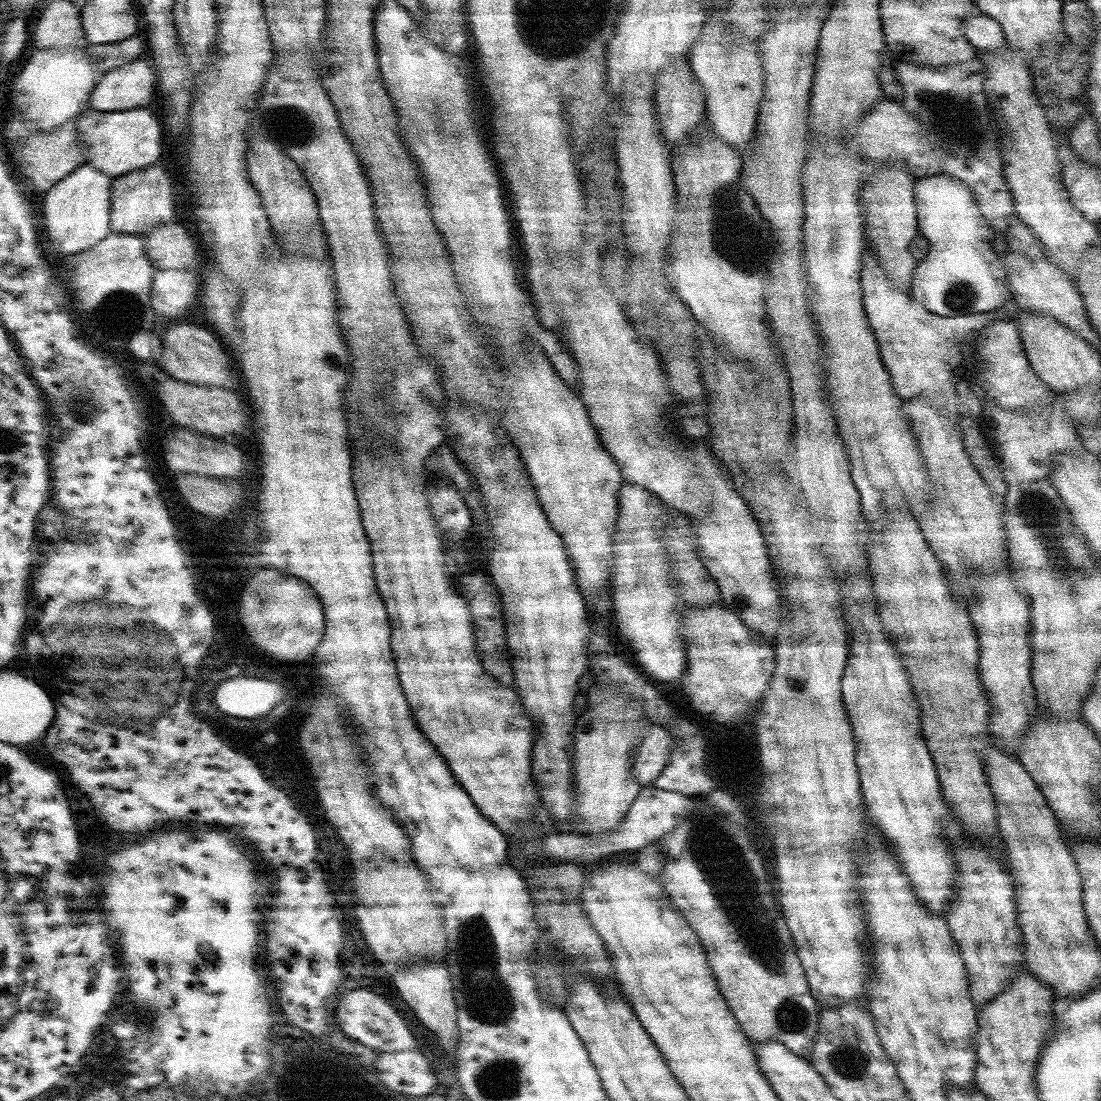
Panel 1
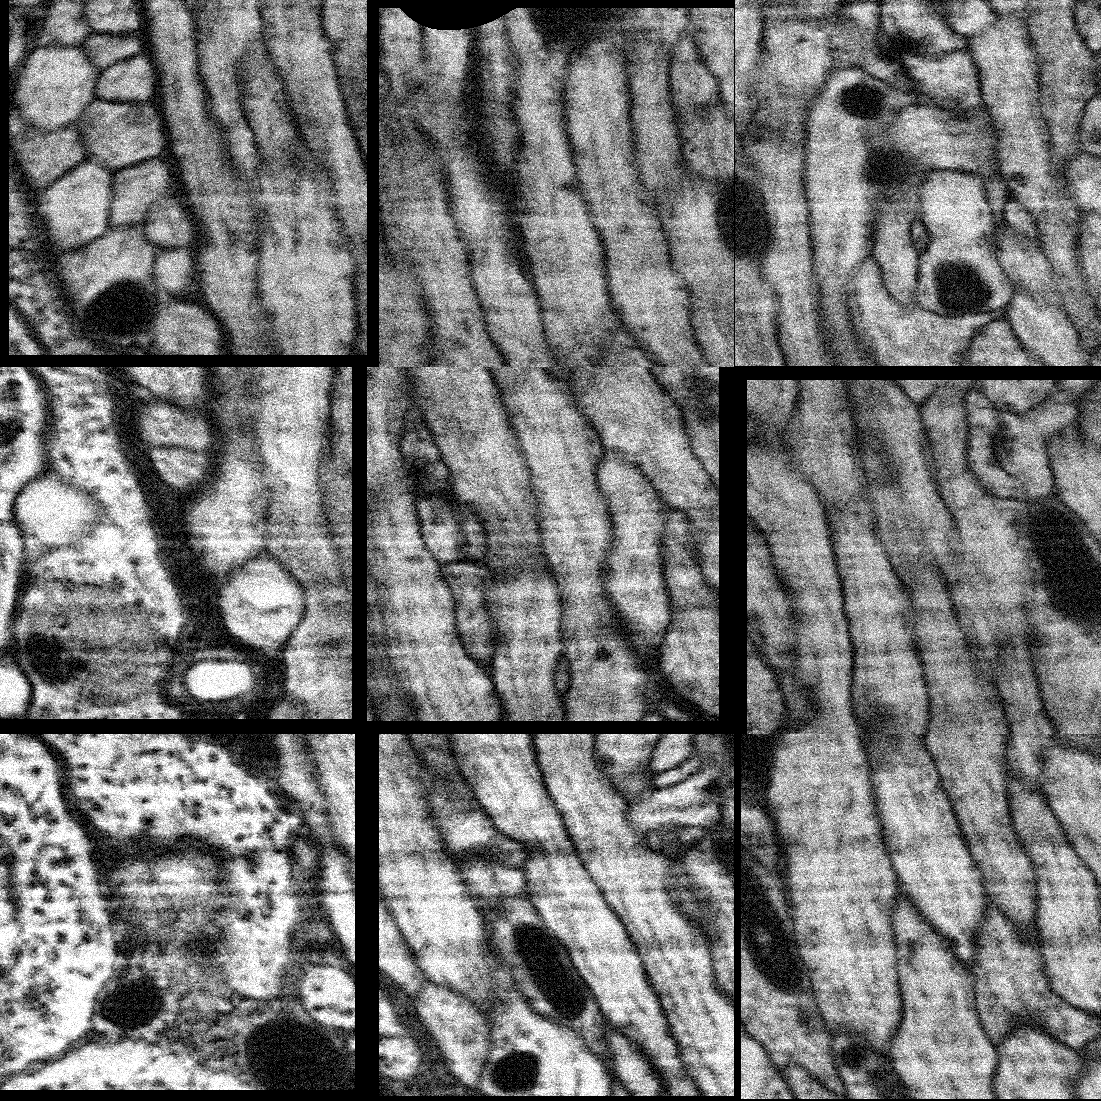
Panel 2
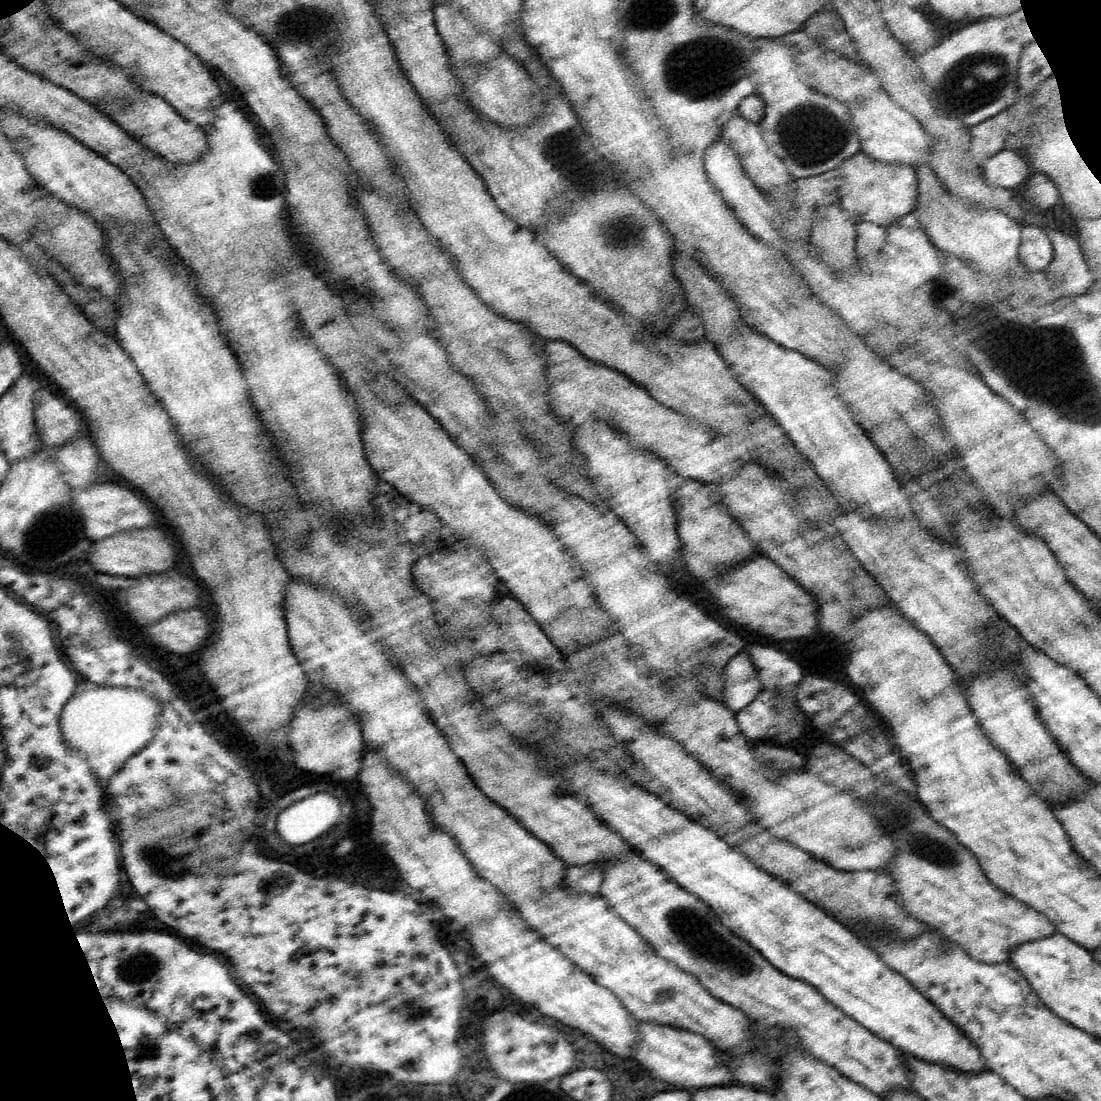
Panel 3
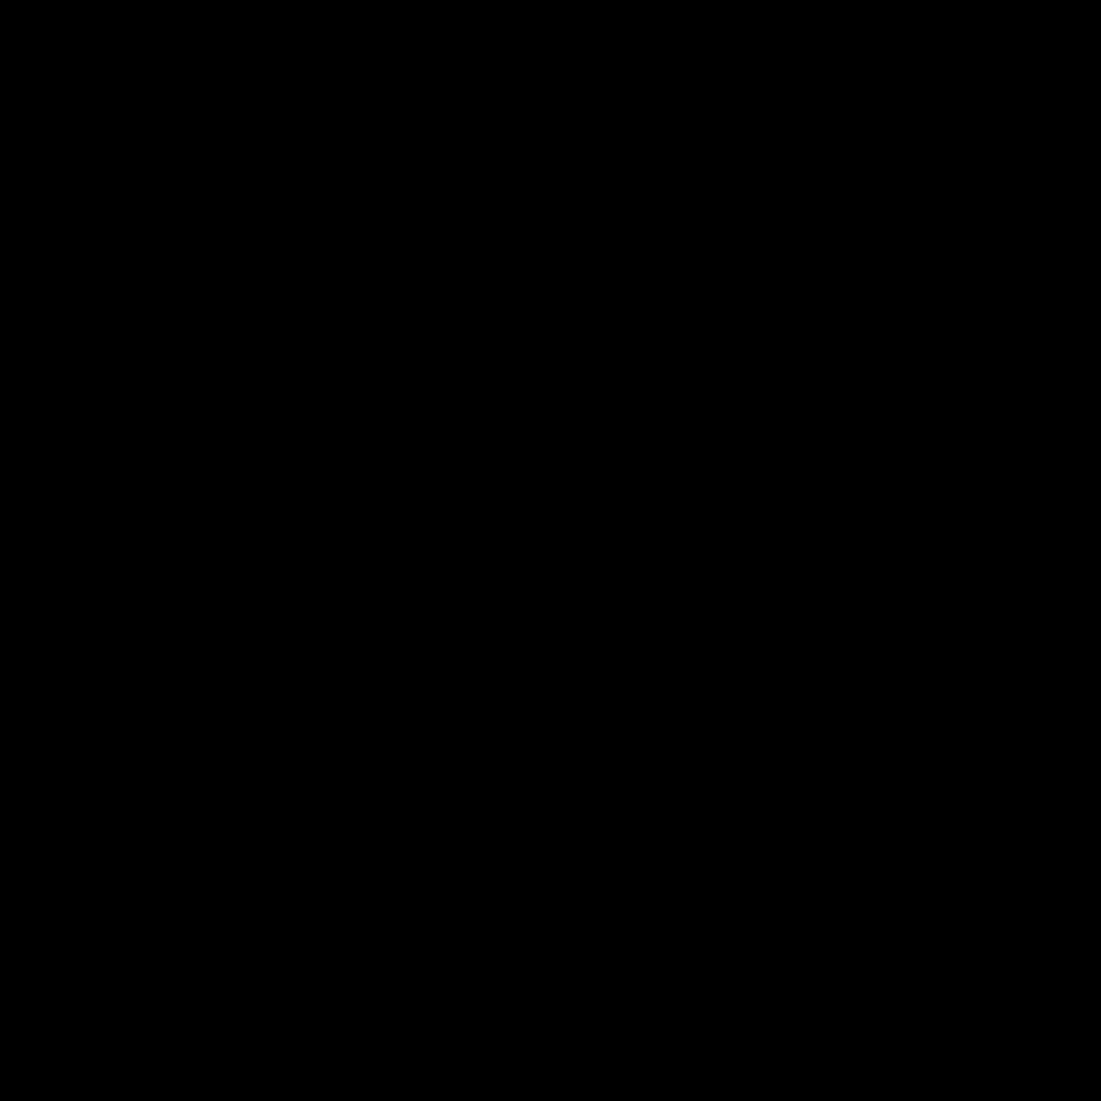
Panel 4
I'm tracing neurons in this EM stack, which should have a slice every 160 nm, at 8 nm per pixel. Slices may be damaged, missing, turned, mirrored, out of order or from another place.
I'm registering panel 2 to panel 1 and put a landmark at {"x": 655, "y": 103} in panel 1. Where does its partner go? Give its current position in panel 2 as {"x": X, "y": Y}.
{"x": 666, "y": 110}

